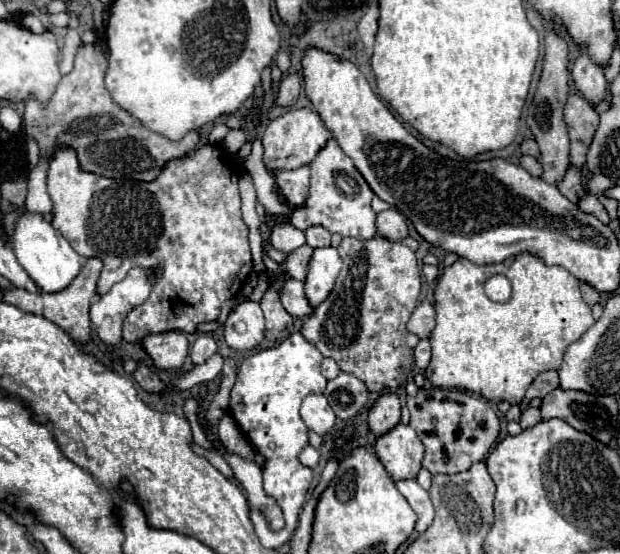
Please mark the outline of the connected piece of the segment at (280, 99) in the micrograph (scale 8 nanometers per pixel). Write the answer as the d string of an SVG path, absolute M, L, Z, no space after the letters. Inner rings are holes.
M283 77L281 83L279 83L275 105L277 107L293 107L297 103L299 89L301 89L301 79L299 77Z

